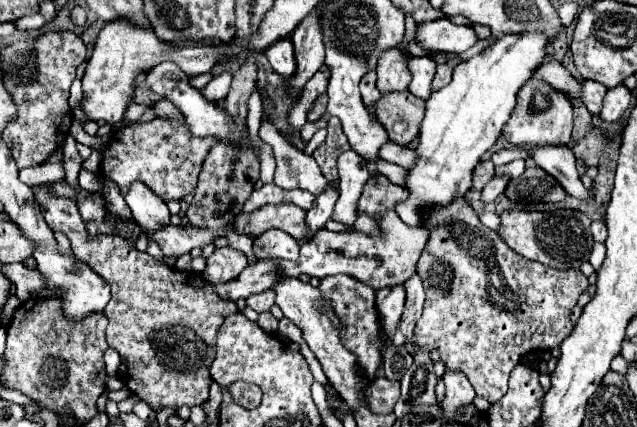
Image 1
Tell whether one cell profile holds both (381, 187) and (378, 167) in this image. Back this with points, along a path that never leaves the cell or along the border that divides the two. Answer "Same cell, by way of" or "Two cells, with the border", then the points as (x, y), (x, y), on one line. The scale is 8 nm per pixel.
Two cells, with the border (371, 175), (384, 175), (386, 178), (388, 178), (388, 180), (391, 180), (394, 184), (406, 187)

